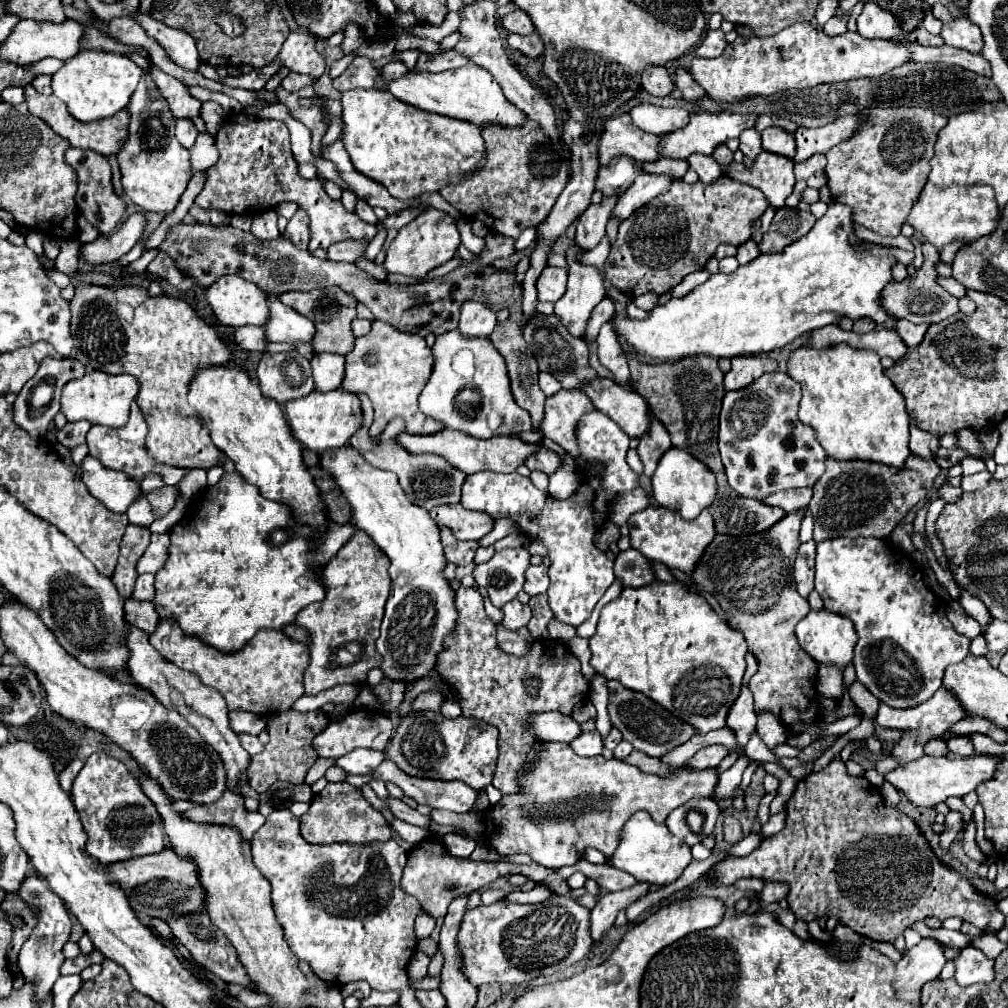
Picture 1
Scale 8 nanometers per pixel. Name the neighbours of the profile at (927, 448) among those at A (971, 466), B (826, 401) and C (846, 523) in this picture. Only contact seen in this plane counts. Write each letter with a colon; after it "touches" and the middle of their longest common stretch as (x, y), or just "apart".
A: apart
B: touches (909, 435)
C: touches (922, 456)

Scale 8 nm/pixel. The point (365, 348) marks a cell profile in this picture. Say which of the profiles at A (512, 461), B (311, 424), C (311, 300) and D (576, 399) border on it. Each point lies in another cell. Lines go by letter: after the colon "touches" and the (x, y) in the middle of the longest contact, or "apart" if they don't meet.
A: touches (423, 434)
B: touches (349, 391)
C: touches (351, 347)
D: apart

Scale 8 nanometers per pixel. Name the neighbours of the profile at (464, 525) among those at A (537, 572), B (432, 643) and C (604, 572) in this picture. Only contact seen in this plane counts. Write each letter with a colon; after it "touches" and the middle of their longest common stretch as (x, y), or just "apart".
A: apart
B: touches (433, 519)
C: touches (476, 510)

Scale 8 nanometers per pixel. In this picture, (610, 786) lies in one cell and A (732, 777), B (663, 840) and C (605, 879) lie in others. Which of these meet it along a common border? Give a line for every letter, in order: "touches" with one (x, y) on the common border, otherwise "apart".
A: touches (716, 784)
B: touches (629, 818)
C: touches (569, 865)

